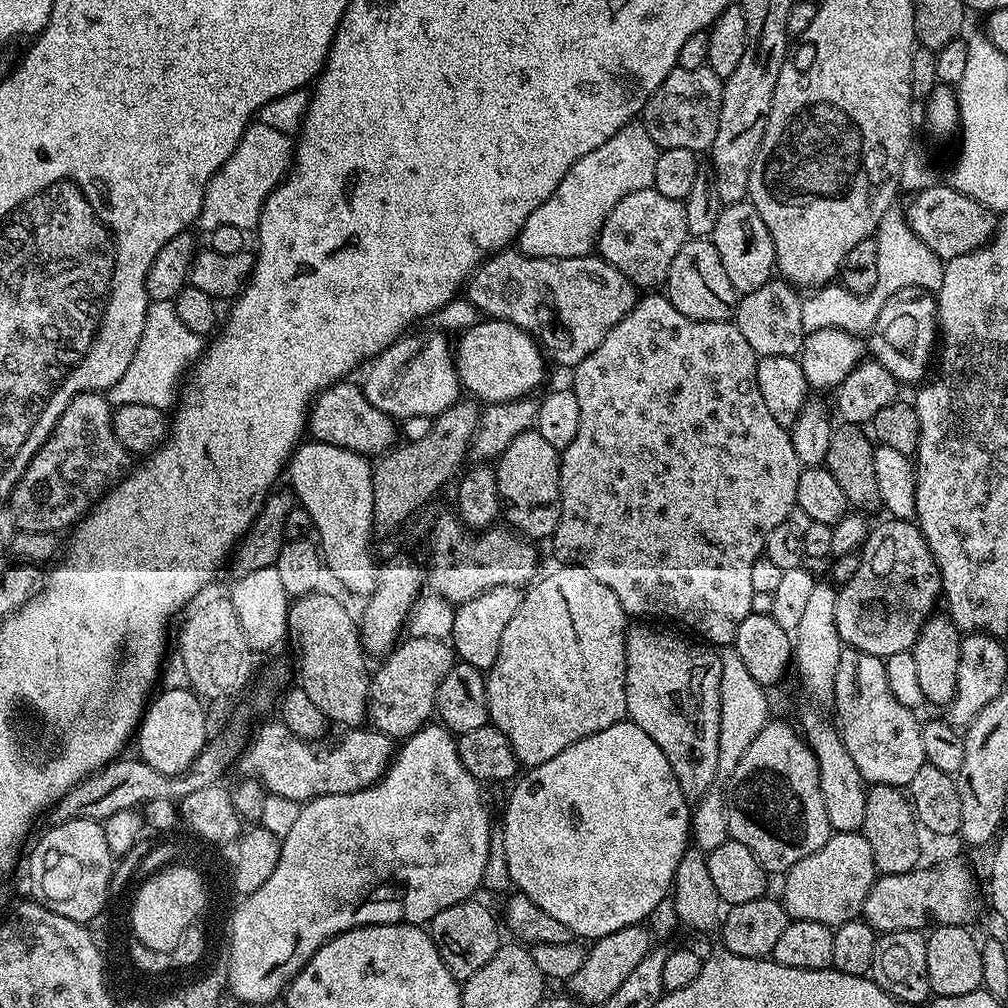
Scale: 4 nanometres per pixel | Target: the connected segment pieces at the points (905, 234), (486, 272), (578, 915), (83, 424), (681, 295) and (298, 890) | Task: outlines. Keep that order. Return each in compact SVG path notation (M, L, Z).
M893 206L882 216L874 239L878 246L878 259L875 262L878 279L872 291L869 295L857 297L854 301L840 284L825 285L813 291L809 295L810 298L805 297L802 300L802 324L807 333L832 328L864 336L871 333L881 314L882 306L898 290L908 288L923 288L931 292L940 290L945 263L910 230L908 219L901 207Z
M505 250L502 252L493 252L492 255L472 273L466 285L466 299L468 303L476 307L477 312L483 314L485 317L493 320L505 320L514 326L518 326L524 332L529 332L531 336L536 339L536 343L540 345L545 357L547 357L551 363L553 360L554 363L565 364L568 370L572 370L575 369L577 364L581 364L591 352L598 350L602 338L606 338L606 334L610 334L610 330L614 326L618 326L618 322L622 322L622 318L625 314L636 305L638 289L636 285L631 284L618 269L614 266L610 266L608 260L602 260L599 255L596 254L551 260L550 258L534 258L533 256L527 256L526 253L519 250Z
M625 718L614 726L606 726L606 730L598 730L598 734L590 734L566 746L566 750L562 750L562 754L554 754L550 762L542 762L542 766L529 768L523 774L524 777L521 775L511 785L512 793L509 794L508 805L504 808L502 837L511 887L519 895L530 898L534 906L546 910L550 918L562 922L562 926L571 930L573 937L585 936L585 941L588 942L600 940L606 934L614 934L614 930L622 930L631 924L643 925L650 910L654 910L658 902L669 899L673 891L675 871L678 870L684 852L690 847L690 802L682 794L678 778L674 778L674 770L670 762L666 762L666 754L662 754L658 742L654 742L654 738L650 738L650 734L642 730L642 726Z
M79 392L68 403L62 418L58 418L54 430L46 438L46 442L42 442L6 501L6 507L12 513L19 531L60 534L63 528L71 529L81 518L87 516L93 504L121 479L125 471L126 453L124 445L118 442L114 434L113 411L114 408L109 404L104 392Z
M689 238L682 250L674 254L674 262L670 262L666 281L666 295L674 310L686 314L686 318L722 322L731 321L736 315L738 293L730 283L726 269L722 267L722 258L718 258L718 250L708 238Z
M429 722L419 728L413 736L407 737L395 749L394 759L389 763L384 776L365 788L363 792L346 794L326 794L315 796L301 807L298 818L290 832L280 841L281 853L274 872L258 890L245 895L231 913L236 917L235 948L231 955L233 988L239 992L237 1001L248 1004L268 1004L271 1000L279 1001L283 997L292 979L310 962L310 958L327 940L334 939L346 930L354 930L371 924L415 924L427 925L434 914L442 914L446 906L454 906L463 900L473 899L480 892L487 870L487 858L491 854L491 842L494 835L492 824L488 821L488 812L484 809L484 800L480 797L481 781L475 780L462 766L460 751L456 748L457 737L439 722Z

